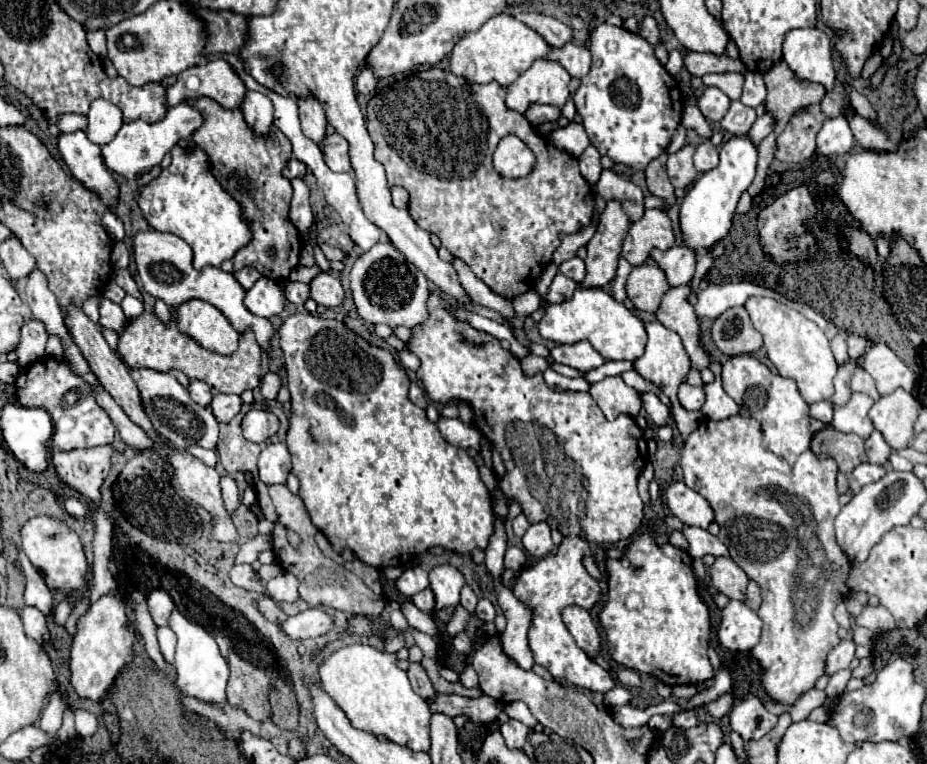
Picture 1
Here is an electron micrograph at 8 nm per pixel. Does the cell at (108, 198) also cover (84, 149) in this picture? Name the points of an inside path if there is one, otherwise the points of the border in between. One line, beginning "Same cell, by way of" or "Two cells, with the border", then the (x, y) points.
Same cell, by way of (96, 174)

